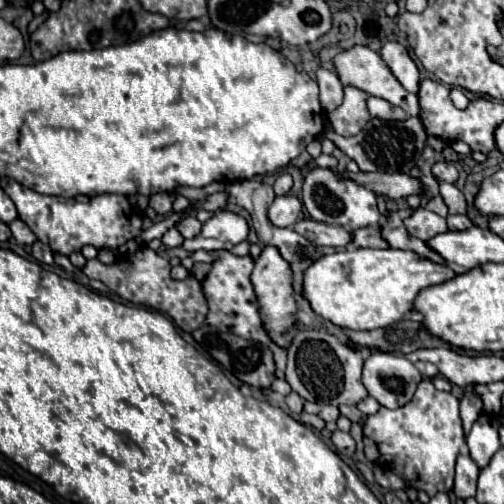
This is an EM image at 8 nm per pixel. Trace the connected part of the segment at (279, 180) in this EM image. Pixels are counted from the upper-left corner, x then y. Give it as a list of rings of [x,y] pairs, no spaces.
[[[288,173],[278,175],[274,181],[274,193],[276,195],[288,195],[290,189],[292,189],[292,177]]]

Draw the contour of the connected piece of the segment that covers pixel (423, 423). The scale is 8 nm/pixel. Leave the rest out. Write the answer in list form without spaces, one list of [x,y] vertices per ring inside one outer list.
[[[424,379],[410,403],[400,409],[380,407],[378,415],[368,417],[364,425],[368,435],[380,451],[378,463],[404,479],[416,489],[424,489],[430,497],[438,491],[454,487],[454,467],[464,441],[462,421],[458,415],[458,399],[452,393],[438,391],[430,379]]]

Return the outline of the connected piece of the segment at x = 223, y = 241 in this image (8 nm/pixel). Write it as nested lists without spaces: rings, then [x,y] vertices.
[[[220,209],[204,223],[202,231],[194,239],[184,241],[182,247],[190,253],[198,249],[220,251],[220,249],[232,249],[234,245],[246,241],[246,237],[248,237],[246,219],[228,209]]]

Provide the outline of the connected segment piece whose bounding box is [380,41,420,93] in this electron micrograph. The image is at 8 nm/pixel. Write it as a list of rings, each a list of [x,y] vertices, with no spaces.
[[[390,41],[382,47],[380,55],[386,61],[386,65],[390,67],[390,71],[394,73],[394,77],[402,83],[402,87],[410,93],[418,93],[418,89],[420,89],[420,71],[416,67],[416,63],[412,61],[412,57],[408,55],[406,47],[396,43],[396,41]]]

